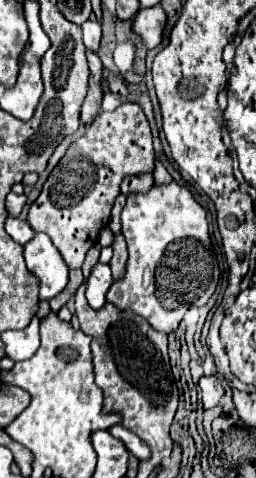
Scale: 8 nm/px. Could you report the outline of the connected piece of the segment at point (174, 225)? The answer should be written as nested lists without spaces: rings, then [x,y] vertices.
[[[170,182],[166,186],[154,186],[148,194],[130,194],[122,210],[122,234],[128,244],[128,262],[124,276],[116,280],[106,300],[120,310],[132,310],[146,318],[148,324],[164,334],[176,332],[186,310],[190,306],[204,306],[218,286],[218,262],[212,252],[212,242],[208,236],[206,210],[194,200],[188,188]]]

